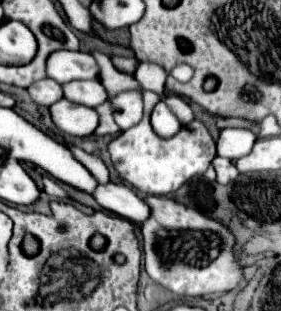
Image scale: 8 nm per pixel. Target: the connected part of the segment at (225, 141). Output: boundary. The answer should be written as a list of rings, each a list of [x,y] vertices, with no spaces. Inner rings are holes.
[[[224,128],[224,130],[220,130],[220,136],[216,140],[216,152],[218,152],[218,156],[224,156],[234,162],[234,160],[250,154],[254,142],[256,142],[256,134],[252,130]]]

